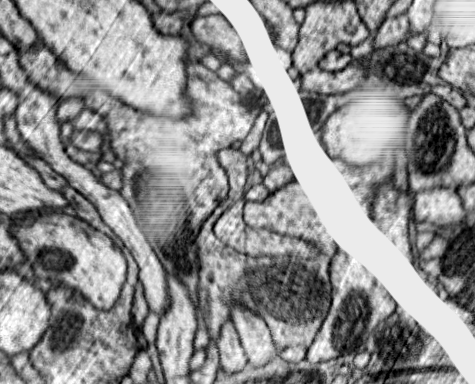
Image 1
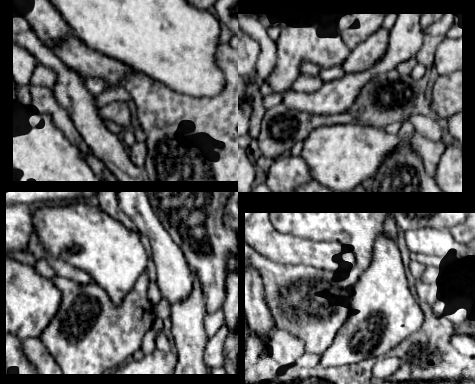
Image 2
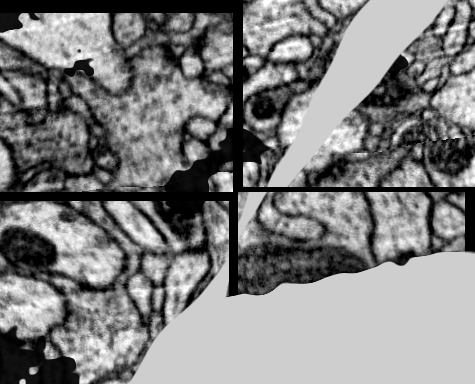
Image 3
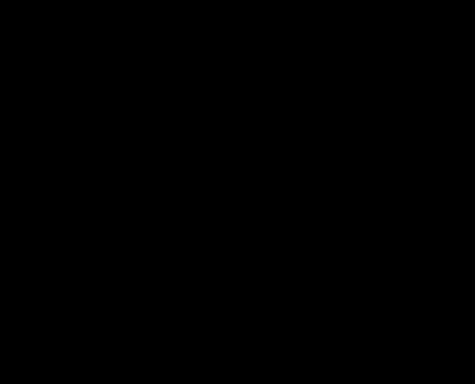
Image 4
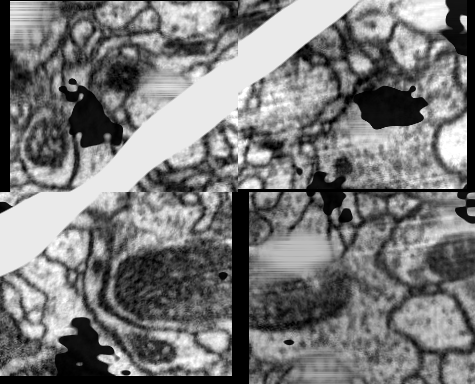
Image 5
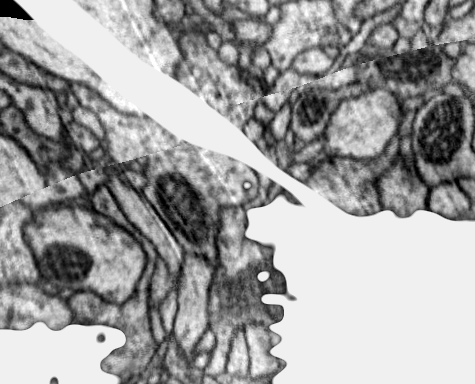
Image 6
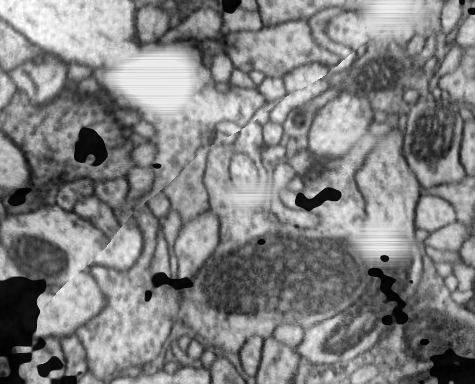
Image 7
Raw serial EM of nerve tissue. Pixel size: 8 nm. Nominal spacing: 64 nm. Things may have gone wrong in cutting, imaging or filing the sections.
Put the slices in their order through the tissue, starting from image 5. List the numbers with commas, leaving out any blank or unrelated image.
5, 7, 3, 6, 1, 2

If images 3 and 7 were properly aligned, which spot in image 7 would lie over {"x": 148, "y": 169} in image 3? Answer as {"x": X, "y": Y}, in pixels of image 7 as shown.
{"x": 177, "y": 162}

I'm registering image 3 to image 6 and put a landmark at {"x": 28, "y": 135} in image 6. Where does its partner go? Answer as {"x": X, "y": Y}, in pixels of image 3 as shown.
{"x": 18, "y": 136}

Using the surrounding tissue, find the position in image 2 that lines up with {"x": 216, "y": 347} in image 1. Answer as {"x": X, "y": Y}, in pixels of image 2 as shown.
{"x": 225, "y": 320}

